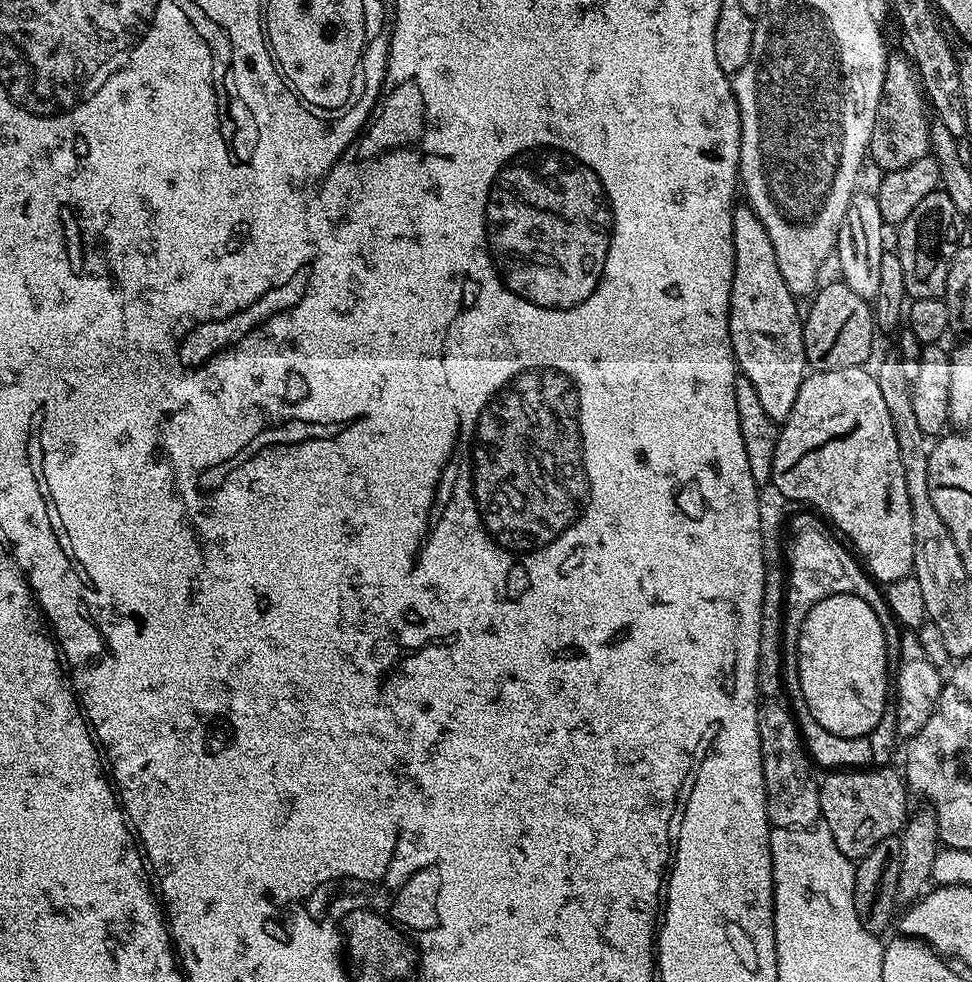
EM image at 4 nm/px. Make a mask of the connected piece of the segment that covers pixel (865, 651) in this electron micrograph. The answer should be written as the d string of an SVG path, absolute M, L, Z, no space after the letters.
M834 594L830 598L822 598L822 602L818 602L818 606L814 606L802 622L798 654L798 678L802 682L806 706L810 706L814 719L825 730L830 730L830 734L844 738L868 737L874 726L878 726L878 718L882 718L882 710L886 706L886 686L890 682L886 666L886 634L882 630L882 622L878 622L878 614L874 614L874 610L870 610L870 606L854 594Z

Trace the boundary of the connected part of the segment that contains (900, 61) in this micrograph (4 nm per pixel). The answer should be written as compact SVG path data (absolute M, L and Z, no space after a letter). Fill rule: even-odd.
M889 55L882 82L882 98L878 102L874 118L872 140L868 144L871 163L873 160L880 170L893 172L902 170L902 166L910 166L910 162L918 162L918 158L929 155L930 152L929 127L930 112L926 107L926 97L916 75L916 65L907 55Z

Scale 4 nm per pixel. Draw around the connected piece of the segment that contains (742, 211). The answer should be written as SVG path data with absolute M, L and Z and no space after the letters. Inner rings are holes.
M733 207L732 237L734 278L730 286L728 329L736 366L739 375L754 386L766 414L782 422L794 410L794 398L798 398L798 390L809 371L802 308L796 305L799 303L790 286L786 286L786 278L778 270L778 258L774 258L770 234L766 234L766 226L762 226L752 208Z

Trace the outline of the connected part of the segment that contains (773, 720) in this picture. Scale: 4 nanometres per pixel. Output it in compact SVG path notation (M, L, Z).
M764 702L760 704L758 714L758 738L762 750L762 774L766 786L766 810L768 822L772 828L810 828L821 819L820 814L820 780L816 776L812 757L804 746L804 738L796 718L792 715L789 705L781 702Z

